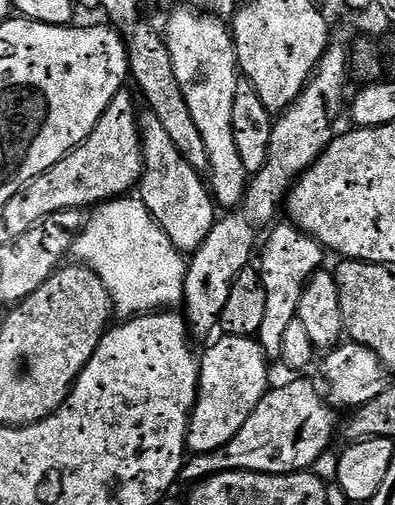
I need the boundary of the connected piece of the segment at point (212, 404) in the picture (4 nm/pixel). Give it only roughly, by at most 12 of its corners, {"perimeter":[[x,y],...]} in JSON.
{"perimeter":[[257,340],[200,358],[191,455],[225,451],[271,385]]}

